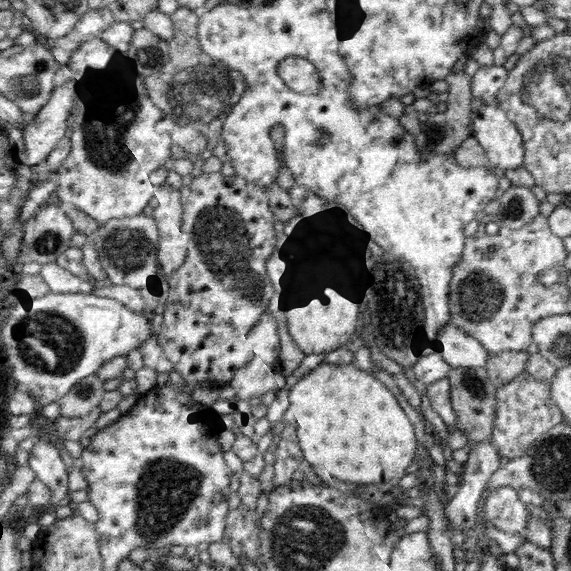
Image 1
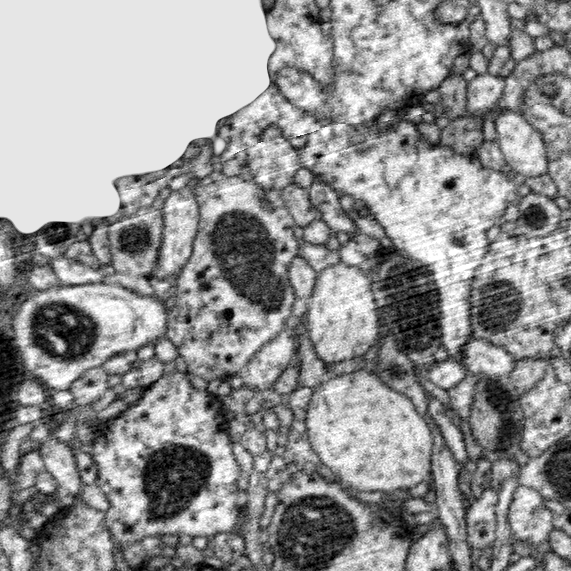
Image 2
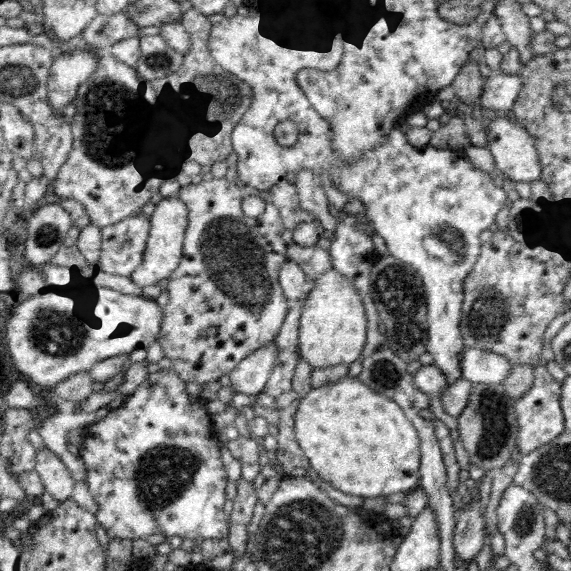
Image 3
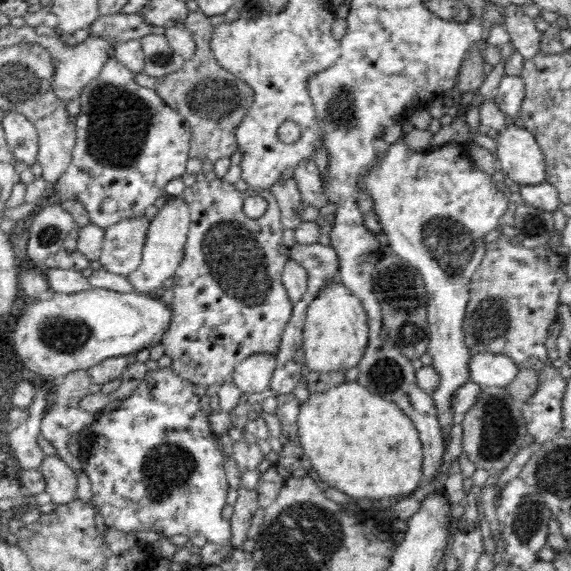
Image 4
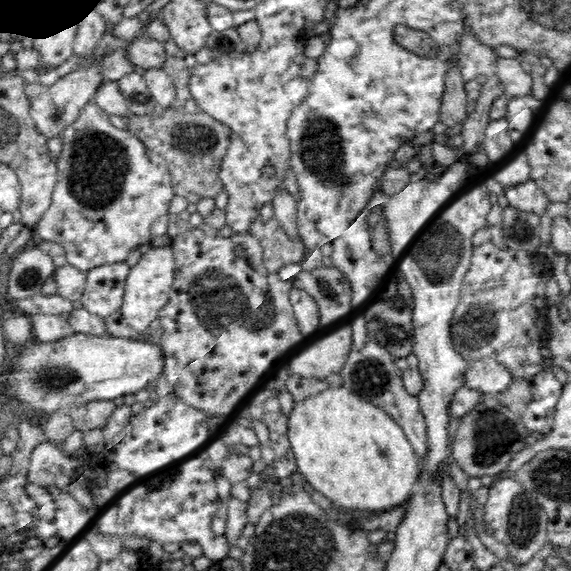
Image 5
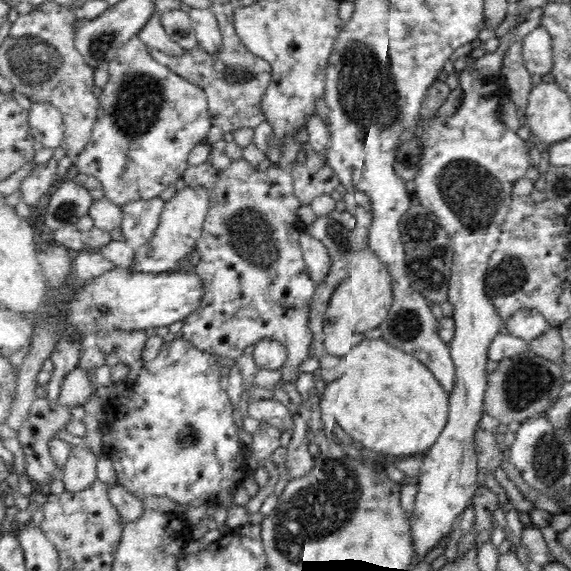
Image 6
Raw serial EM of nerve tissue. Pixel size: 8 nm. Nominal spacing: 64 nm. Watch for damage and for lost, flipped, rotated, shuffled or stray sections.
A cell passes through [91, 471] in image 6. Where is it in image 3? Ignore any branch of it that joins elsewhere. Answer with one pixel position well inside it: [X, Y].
[59, 481]

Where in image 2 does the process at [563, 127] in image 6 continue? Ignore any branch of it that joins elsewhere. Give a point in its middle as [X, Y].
[522, 145]

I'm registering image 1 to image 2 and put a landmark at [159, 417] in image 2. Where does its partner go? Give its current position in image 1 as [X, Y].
[151, 427]

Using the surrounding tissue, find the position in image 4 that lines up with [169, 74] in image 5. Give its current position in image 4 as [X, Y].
[196, 35]

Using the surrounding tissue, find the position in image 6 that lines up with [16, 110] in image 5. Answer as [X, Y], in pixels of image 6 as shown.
[55, 44]

